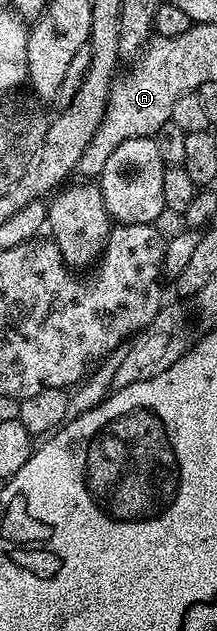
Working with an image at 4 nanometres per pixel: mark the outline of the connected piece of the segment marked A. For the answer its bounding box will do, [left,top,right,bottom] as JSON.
[77,37,177,179]

